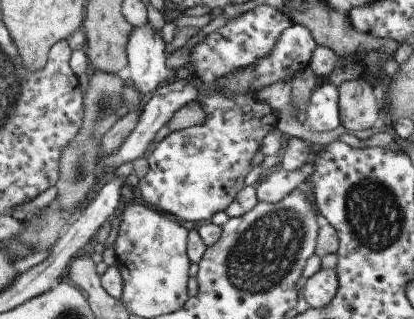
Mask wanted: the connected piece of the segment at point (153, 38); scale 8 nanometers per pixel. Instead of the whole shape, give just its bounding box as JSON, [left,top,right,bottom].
[126,23,177,102]

